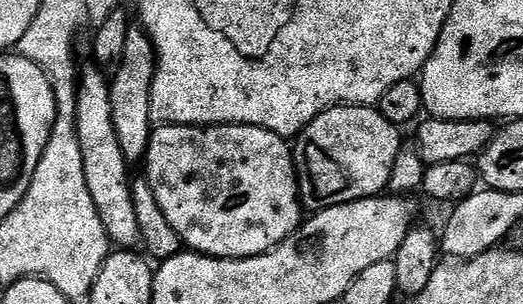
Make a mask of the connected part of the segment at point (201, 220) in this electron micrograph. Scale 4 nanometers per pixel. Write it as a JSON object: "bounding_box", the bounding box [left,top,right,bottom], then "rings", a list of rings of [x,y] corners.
{"bounding_box":[144,124,304,260],"rings":[[[159,124],[150,133],[144,175],[172,230],[180,234],[189,251],[197,252],[199,256],[211,256],[217,260],[259,256],[287,240],[304,219],[291,145],[283,137],[260,126]]]}

